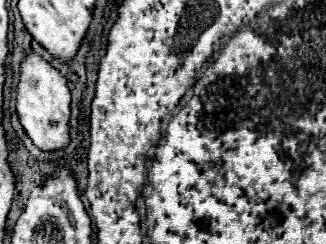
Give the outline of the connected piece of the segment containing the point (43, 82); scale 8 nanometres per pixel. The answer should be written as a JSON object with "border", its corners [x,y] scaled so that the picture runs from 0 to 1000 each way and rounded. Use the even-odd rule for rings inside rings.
{"border":[[[92,217],[67,242],[67,299],[49,398],[61,504],[98,586],[147,627],[202,611],[215,586],[215,365],[202,324],[129,234]]]}

